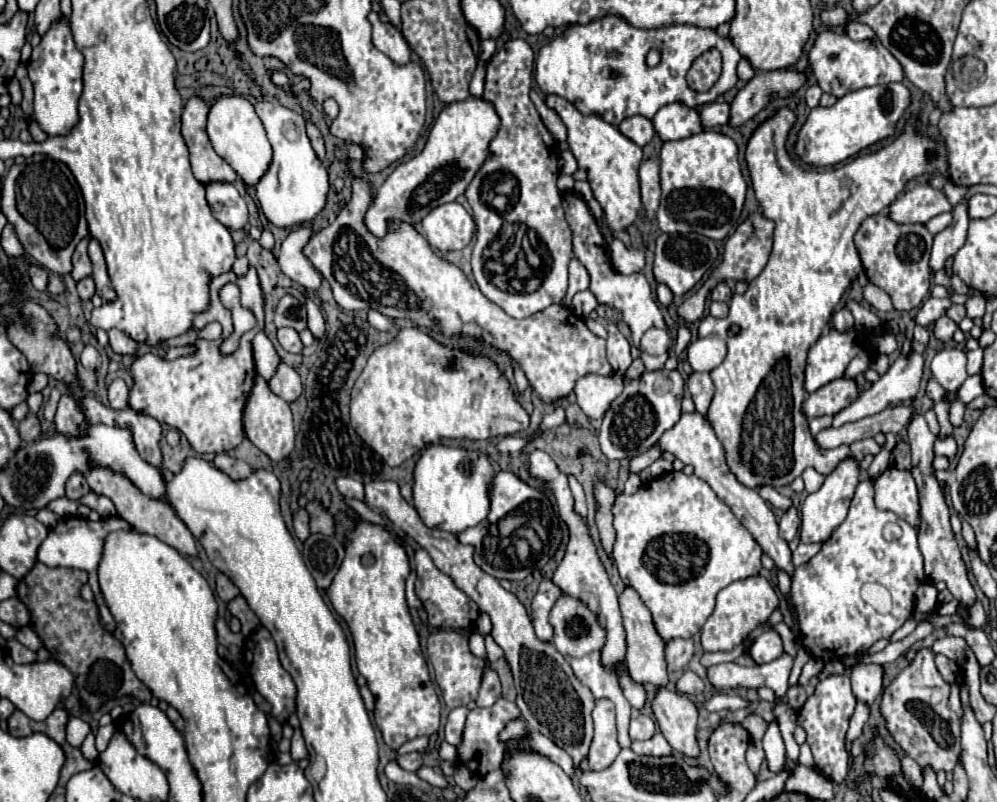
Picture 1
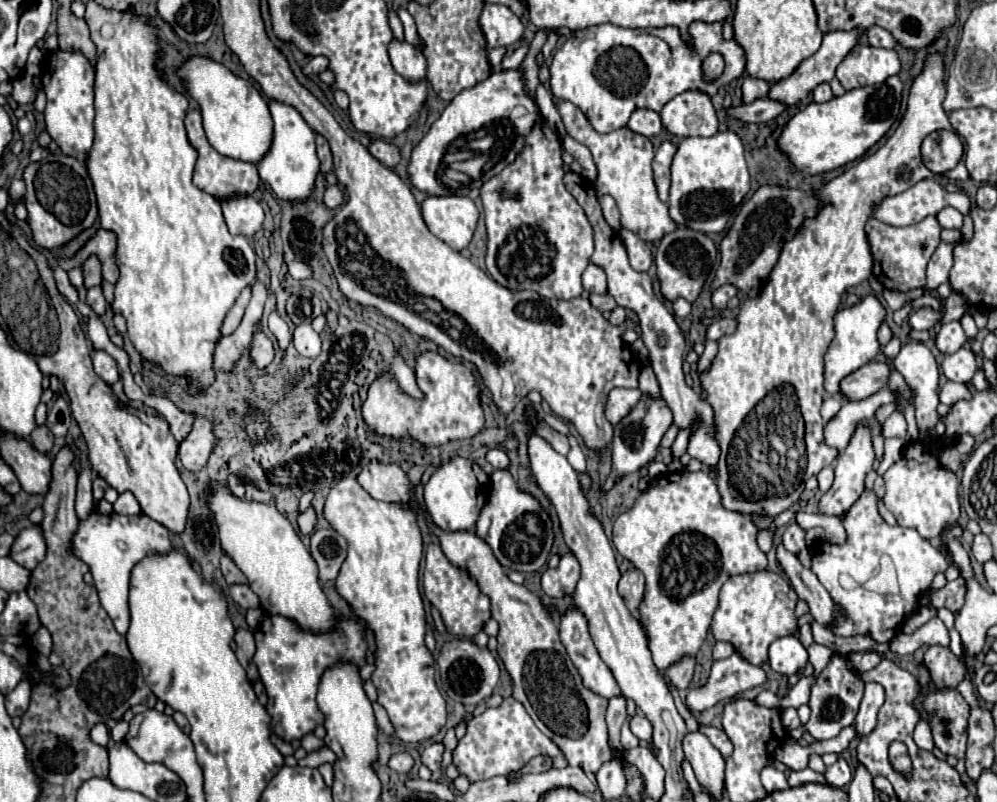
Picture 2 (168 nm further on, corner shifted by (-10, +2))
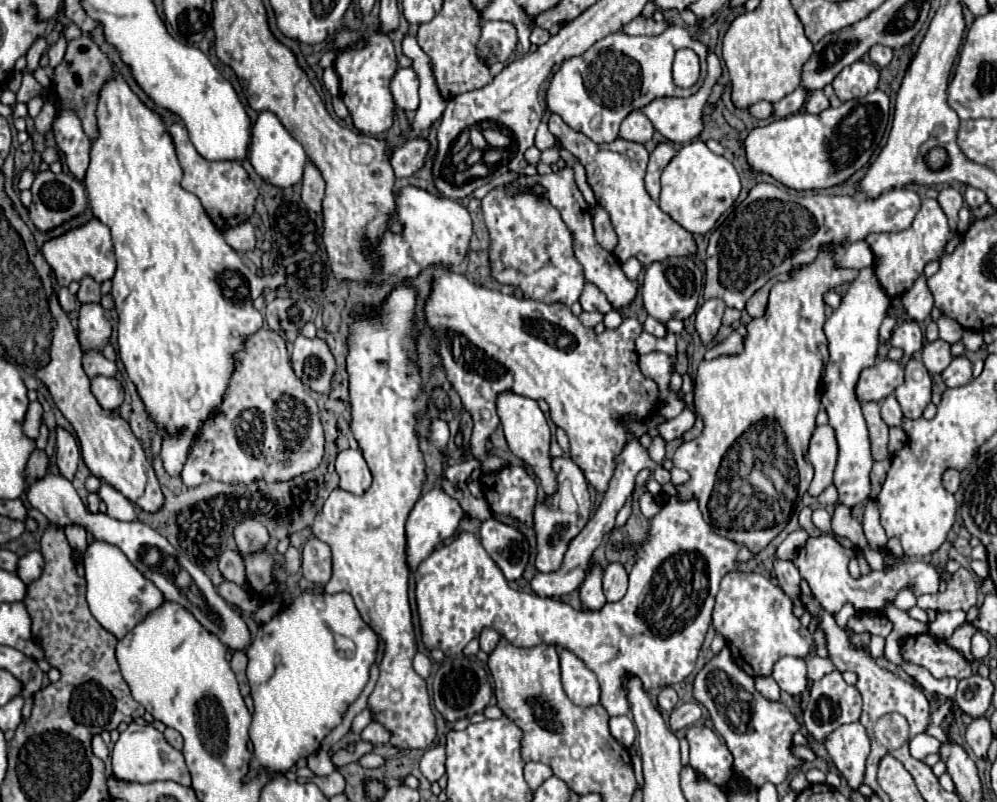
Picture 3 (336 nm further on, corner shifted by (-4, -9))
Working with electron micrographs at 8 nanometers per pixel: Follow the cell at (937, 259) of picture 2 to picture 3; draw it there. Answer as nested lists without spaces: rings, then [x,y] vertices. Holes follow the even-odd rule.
[[[919,276],[915,284],[903,294],[903,308],[909,320],[913,322],[923,322],[933,308],[933,296],[929,294],[929,288],[925,286],[925,282],[927,278]]]

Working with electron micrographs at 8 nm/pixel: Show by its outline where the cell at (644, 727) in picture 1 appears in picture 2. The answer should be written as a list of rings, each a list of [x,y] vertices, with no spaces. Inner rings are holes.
[[[639,713],[639,715],[635,715],[635,717],[631,719],[631,731],[633,731],[633,735],[637,735],[641,741],[651,741],[653,725],[651,725],[651,721],[649,721],[643,713]]]

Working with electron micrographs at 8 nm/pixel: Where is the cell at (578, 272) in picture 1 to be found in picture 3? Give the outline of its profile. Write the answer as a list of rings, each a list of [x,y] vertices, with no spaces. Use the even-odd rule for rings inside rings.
[[[589,282],[585,284],[579,302],[581,302],[581,306],[583,306],[585,312],[595,312],[595,310],[597,310],[597,312],[601,312],[601,314],[607,314],[607,312],[613,310],[613,306],[611,306],[609,300],[605,298],[605,294],[603,294],[597,286],[593,286],[593,284],[589,284]]]

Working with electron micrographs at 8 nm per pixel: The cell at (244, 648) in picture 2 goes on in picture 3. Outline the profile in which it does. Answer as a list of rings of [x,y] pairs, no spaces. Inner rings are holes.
[[[233,652],[231,668],[233,668],[235,676],[237,676],[241,694],[247,696],[247,694],[249,694],[249,684],[247,684],[247,678],[245,678],[245,668],[247,668],[247,656],[245,656],[245,652]]]

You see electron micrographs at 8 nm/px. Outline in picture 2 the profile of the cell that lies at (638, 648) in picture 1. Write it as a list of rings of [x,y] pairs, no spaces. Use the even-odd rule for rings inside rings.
[[[629,569],[621,581],[619,581],[619,593],[627,605],[627,609],[631,611],[631,615],[639,621],[641,615],[639,615],[639,605],[645,597],[645,577],[639,569]]]

